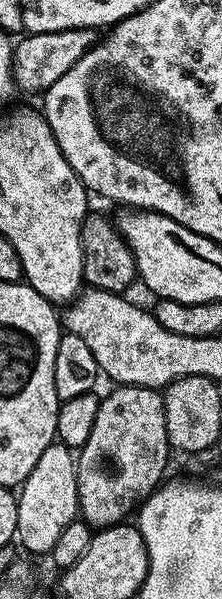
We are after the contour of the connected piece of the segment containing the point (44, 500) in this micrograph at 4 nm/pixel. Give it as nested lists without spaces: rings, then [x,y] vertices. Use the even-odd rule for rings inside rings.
[[[54,444],[39,456],[31,476],[21,483],[17,494],[17,532],[16,541],[21,541],[25,550],[33,554],[52,555],[55,543],[67,524],[78,521],[77,508],[77,460],[72,449]]]

